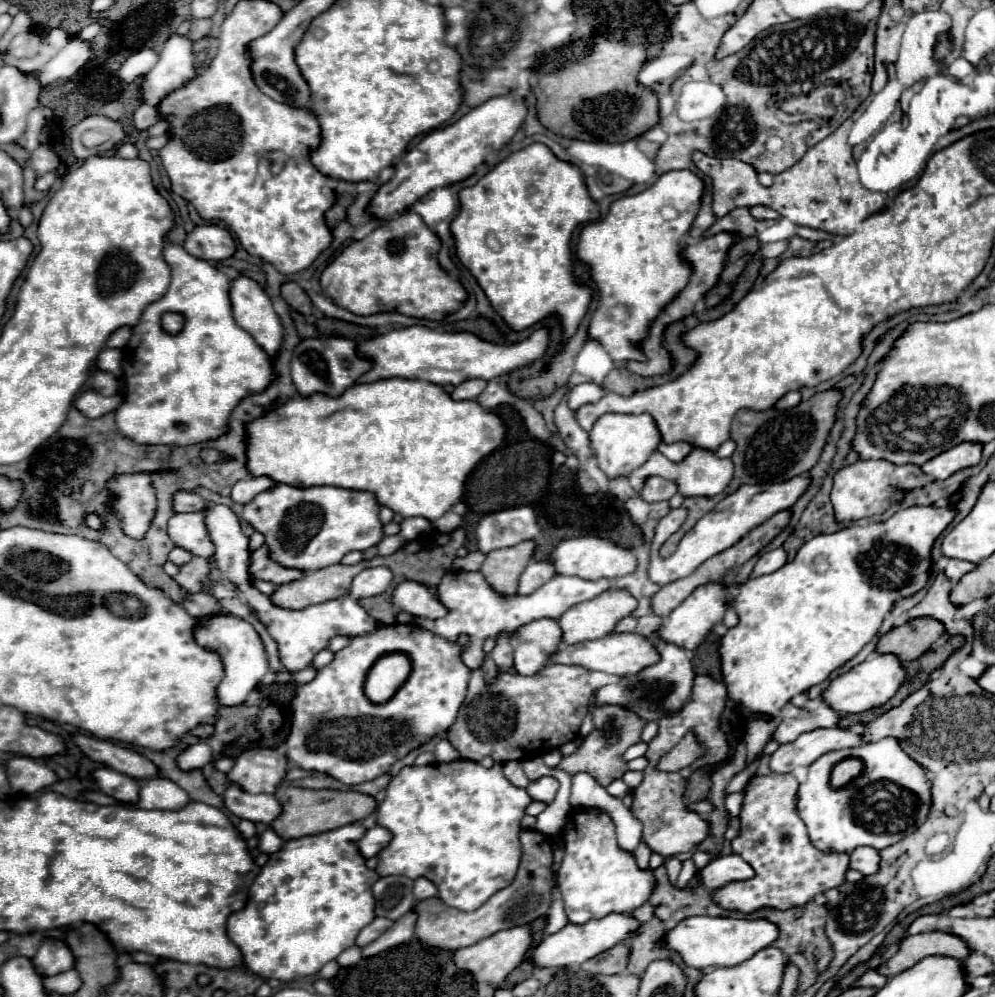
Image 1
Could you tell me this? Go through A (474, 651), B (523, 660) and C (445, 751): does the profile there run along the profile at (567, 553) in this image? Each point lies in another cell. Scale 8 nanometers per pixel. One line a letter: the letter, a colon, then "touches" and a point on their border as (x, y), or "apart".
A: touches (583, 578)
B: apart
C: apart

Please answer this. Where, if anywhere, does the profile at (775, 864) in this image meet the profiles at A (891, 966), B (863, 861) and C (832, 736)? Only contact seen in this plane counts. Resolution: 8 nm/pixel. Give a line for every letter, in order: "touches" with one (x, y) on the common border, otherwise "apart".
A: apart
B: touches (848, 861)
C: touches (781, 773)

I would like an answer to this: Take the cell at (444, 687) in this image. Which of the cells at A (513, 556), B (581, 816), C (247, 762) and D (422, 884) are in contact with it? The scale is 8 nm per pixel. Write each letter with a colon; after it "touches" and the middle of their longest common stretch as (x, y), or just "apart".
A: apart
B: apart
C: touches (286, 756)
D: apart

